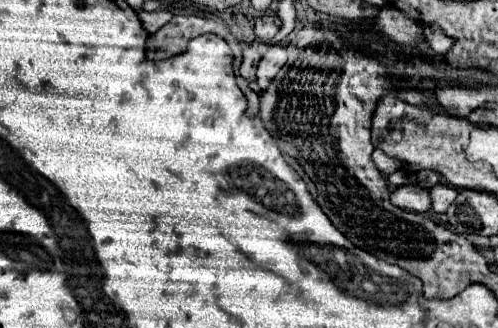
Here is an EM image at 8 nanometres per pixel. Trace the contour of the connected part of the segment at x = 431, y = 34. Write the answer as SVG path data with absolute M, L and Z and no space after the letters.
M426 25L426 27L422 27L424 29L424 35L426 35L426 41L428 41L428 45L436 51L436 53L440 53L440 55L446 55L450 49L452 49L452 45L454 45L454 41L452 41L452 37L446 37L446 33L442 33L442 29L438 29L436 25Z

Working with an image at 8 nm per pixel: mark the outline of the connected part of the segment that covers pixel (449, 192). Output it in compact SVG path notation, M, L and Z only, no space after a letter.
M438 183L430 189L430 199L432 199L432 209L436 213L446 213L446 209L454 203L458 191L450 185L444 185L444 183Z

